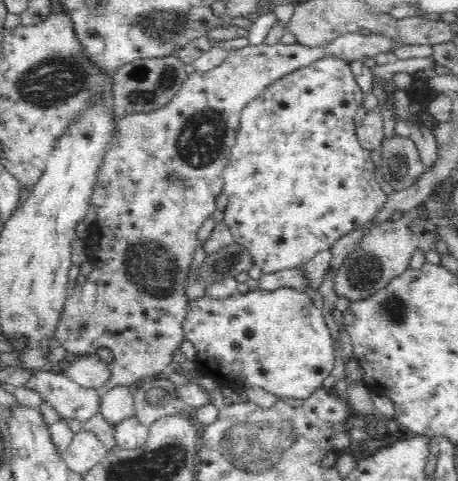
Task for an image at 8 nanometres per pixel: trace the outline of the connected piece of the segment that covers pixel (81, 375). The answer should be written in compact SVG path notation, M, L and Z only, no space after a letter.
M96 353L78 355L68 367L69 369L65 375L77 385L85 388L99 390L111 378L111 370L108 363L101 360Z

